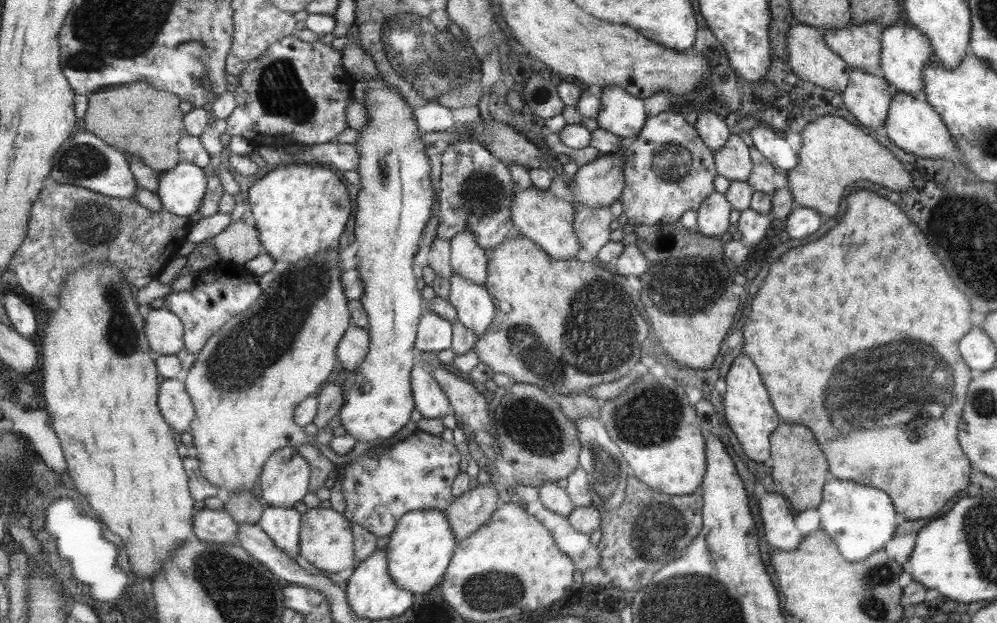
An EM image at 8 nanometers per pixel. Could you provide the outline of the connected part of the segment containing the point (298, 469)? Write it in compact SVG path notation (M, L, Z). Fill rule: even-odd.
M291 447L277 449L265 461L260 473L261 503L264 506L293 507L307 494L307 461Z

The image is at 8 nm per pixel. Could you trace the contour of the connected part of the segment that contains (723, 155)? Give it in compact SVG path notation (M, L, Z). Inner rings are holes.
M738 132L729 134L721 148L712 151L716 172L730 181L746 182L751 170L751 161L746 146Z

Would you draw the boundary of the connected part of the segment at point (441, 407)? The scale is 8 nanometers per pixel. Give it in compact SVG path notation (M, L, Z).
M418 365L413 366L411 389L416 401L416 410L424 419L443 417L451 411L445 393L430 373L424 372Z

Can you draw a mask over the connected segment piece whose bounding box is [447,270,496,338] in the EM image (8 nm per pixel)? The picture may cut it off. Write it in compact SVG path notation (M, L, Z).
M457 273L450 274L449 304L455 308L456 320L477 336L481 336L493 320L496 306L484 285L463 278Z

